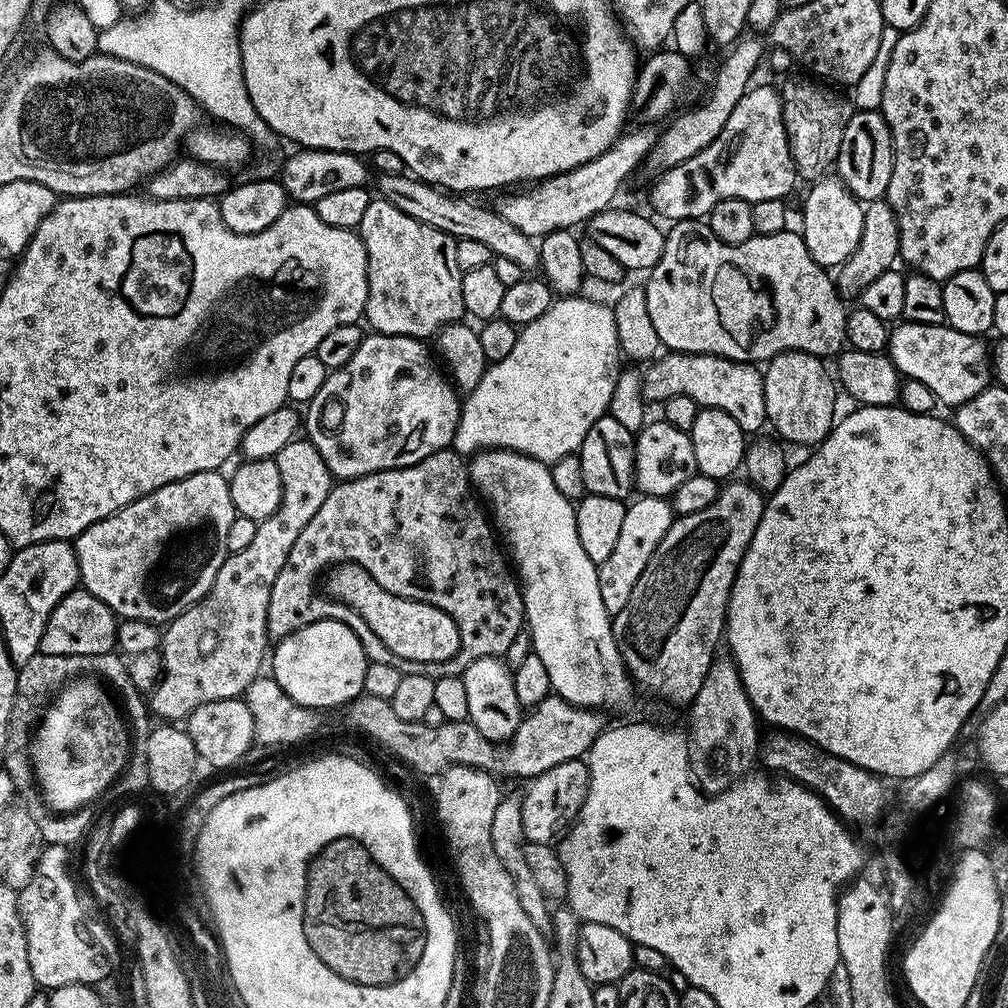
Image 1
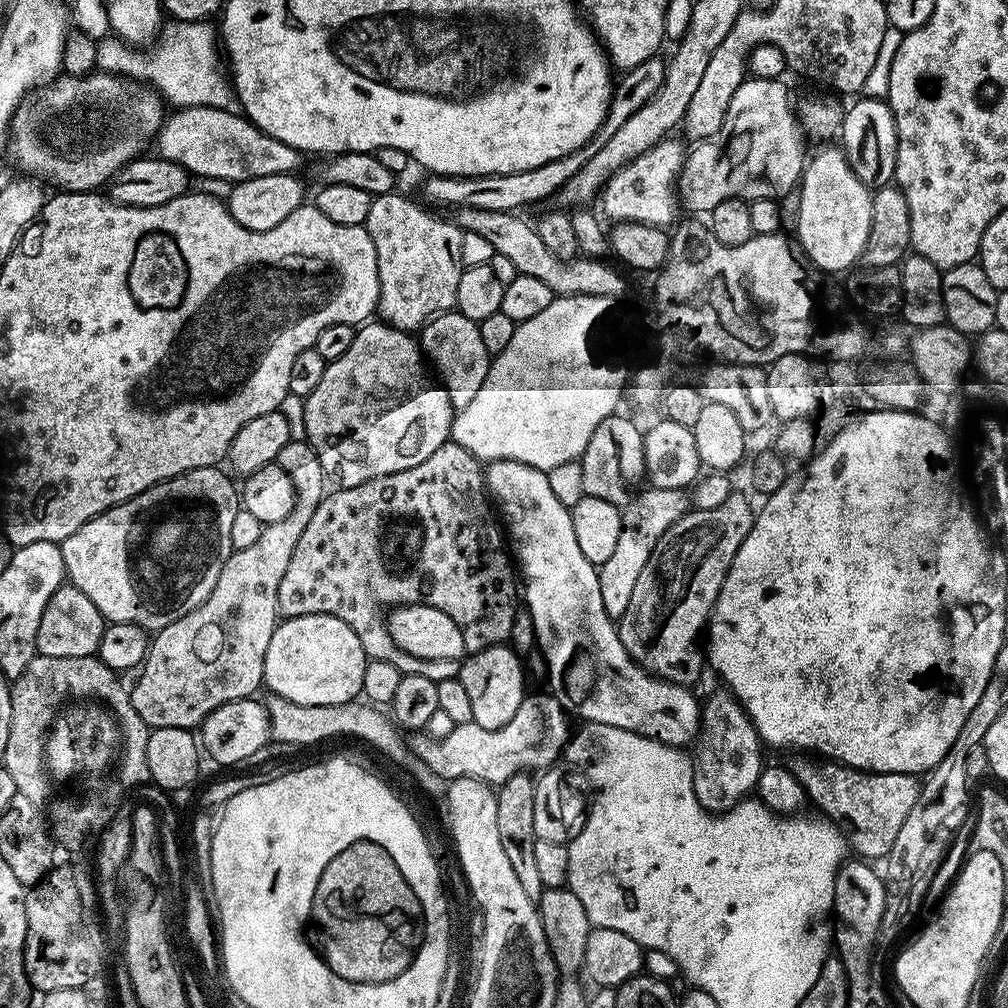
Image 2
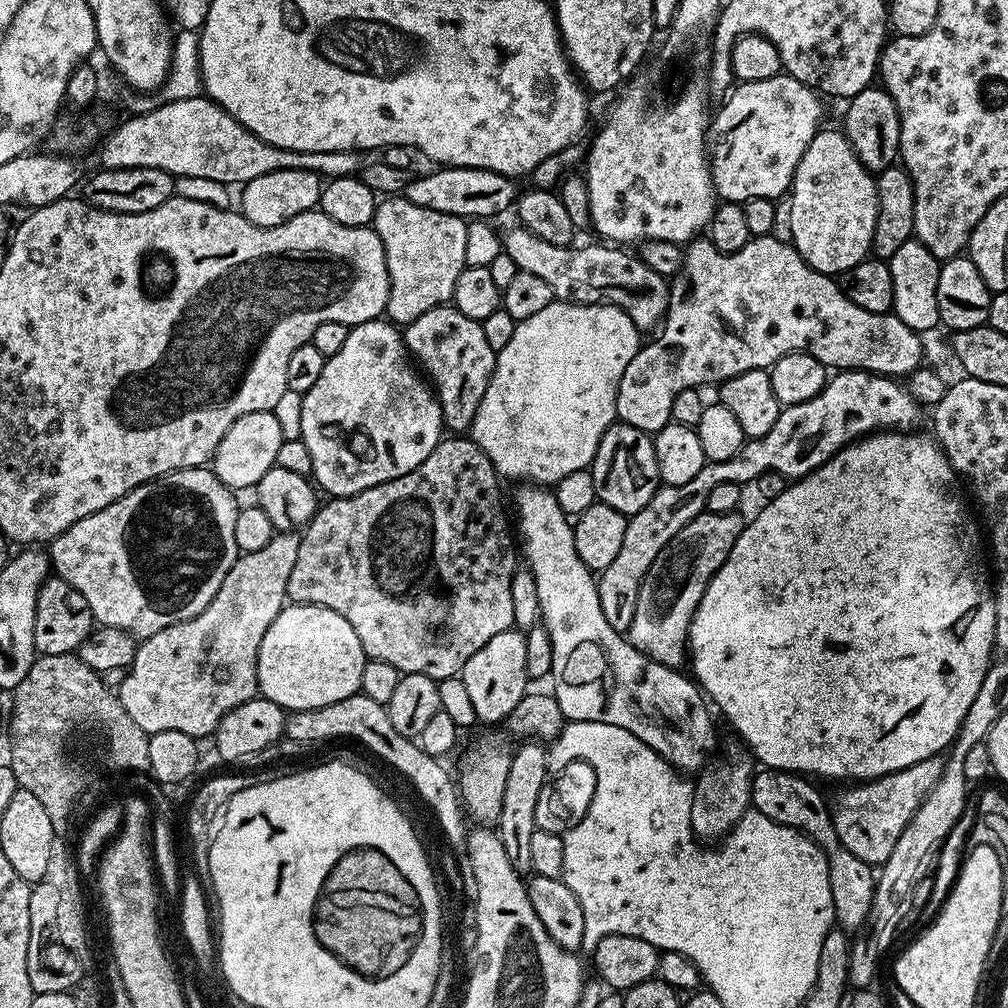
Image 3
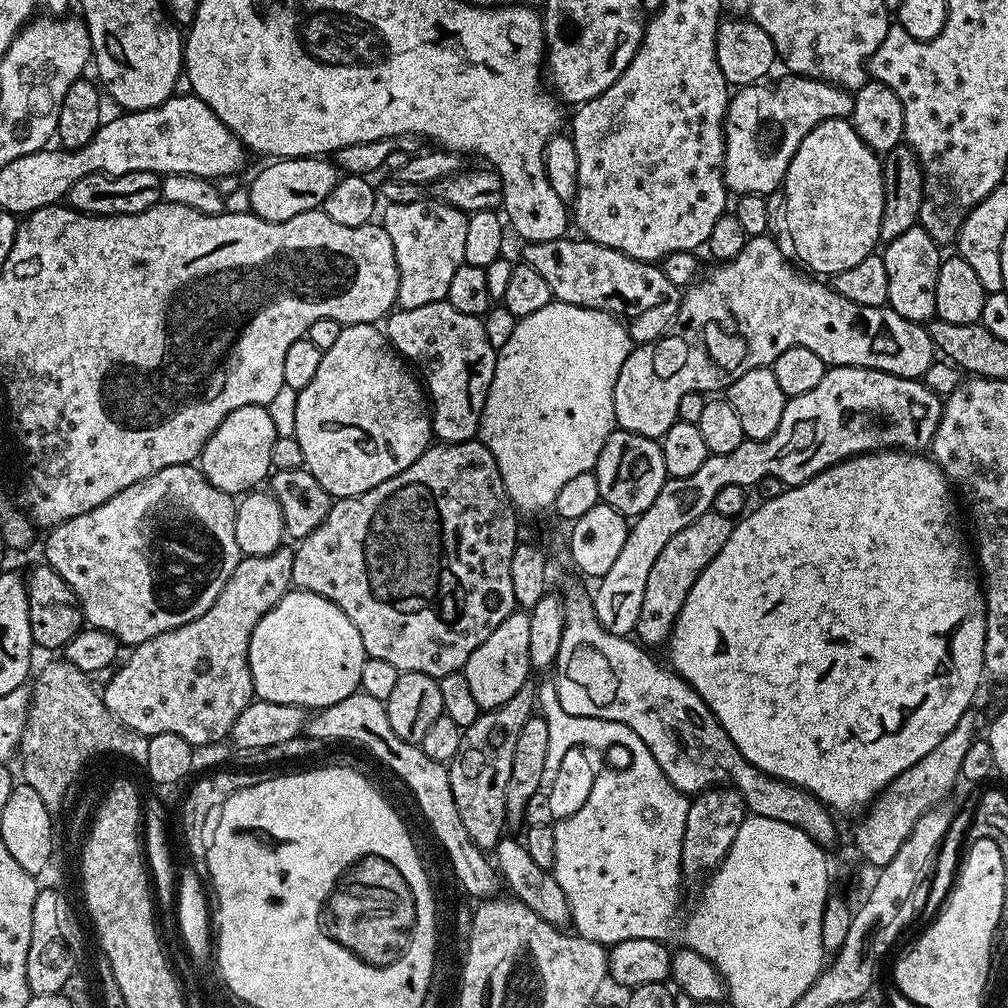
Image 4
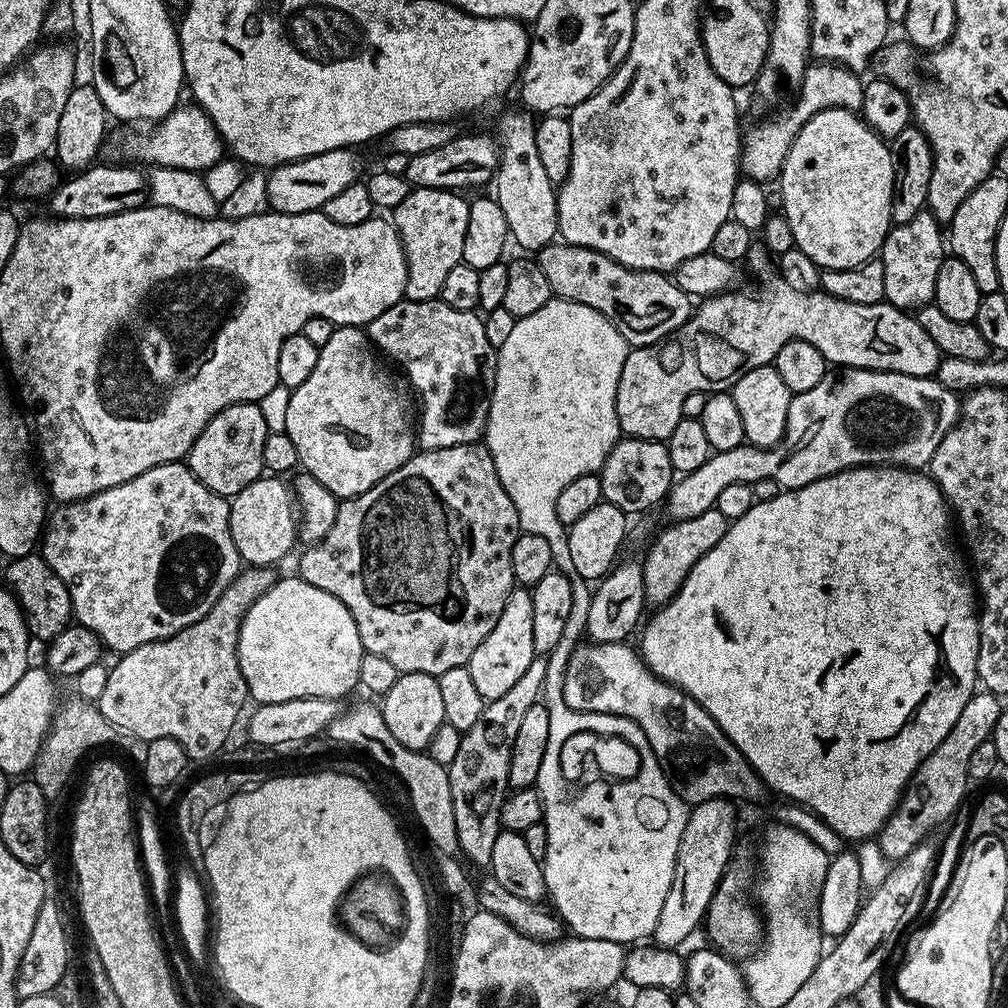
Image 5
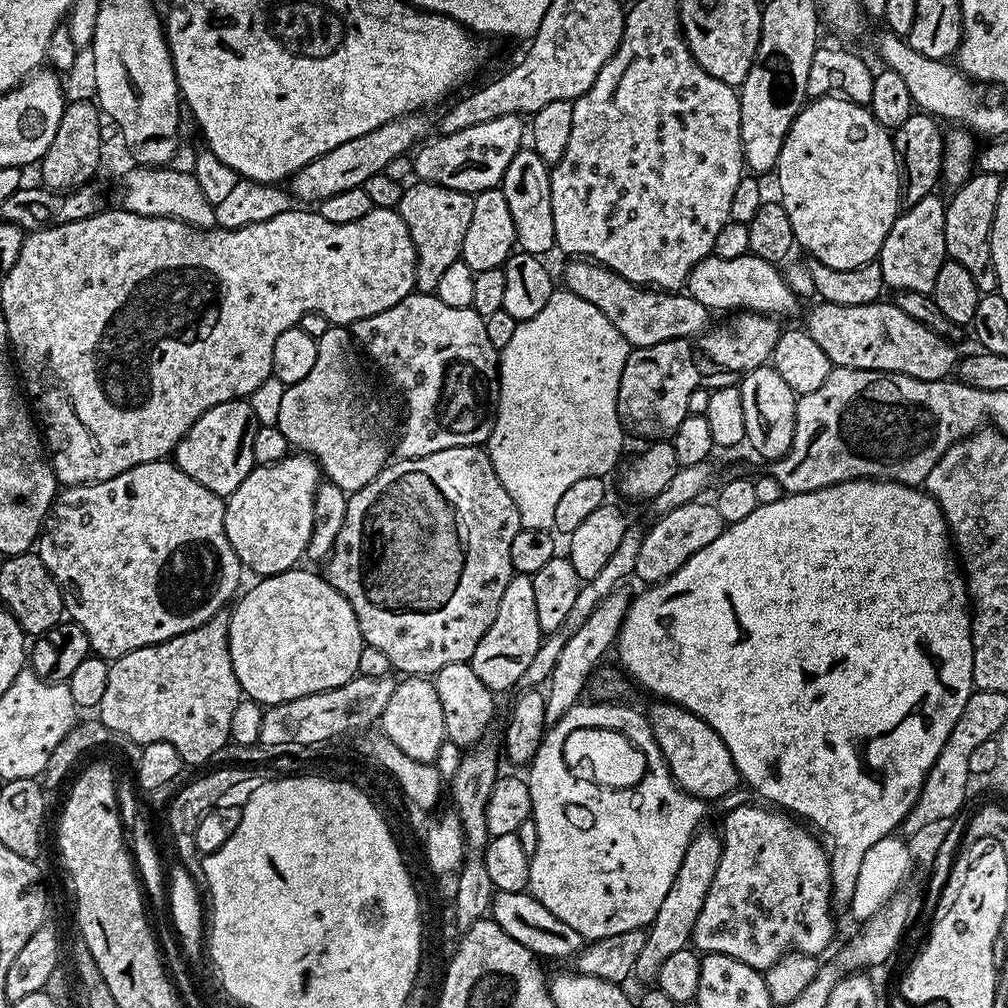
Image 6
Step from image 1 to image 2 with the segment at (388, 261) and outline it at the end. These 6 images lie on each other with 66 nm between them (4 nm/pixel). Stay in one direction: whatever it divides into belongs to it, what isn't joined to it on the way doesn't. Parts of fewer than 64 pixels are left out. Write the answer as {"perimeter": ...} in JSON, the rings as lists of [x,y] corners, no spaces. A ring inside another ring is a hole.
{"perimeter":[[[393,190],[381,196],[374,196],[370,214],[363,225],[370,234],[370,242],[374,242],[374,254],[378,254],[380,297],[376,307],[379,319],[385,324],[412,334],[441,312],[455,309],[458,278],[462,271],[462,232],[451,219],[443,220],[442,217],[435,216],[435,211],[427,207],[424,209],[414,201],[399,196],[398,193],[399,191]]]}

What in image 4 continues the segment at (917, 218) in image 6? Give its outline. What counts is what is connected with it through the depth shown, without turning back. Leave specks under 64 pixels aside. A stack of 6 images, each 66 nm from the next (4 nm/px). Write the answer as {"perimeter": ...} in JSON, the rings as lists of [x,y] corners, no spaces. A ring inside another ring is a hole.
{"perimeter":[[[919,226],[906,230],[898,238],[883,245],[882,255],[886,262],[886,278],[890,282],[887,307],[893,308],[911,324],[927,325],[936,316],[938,294],[938,270],[942,259],[941,245]]]}

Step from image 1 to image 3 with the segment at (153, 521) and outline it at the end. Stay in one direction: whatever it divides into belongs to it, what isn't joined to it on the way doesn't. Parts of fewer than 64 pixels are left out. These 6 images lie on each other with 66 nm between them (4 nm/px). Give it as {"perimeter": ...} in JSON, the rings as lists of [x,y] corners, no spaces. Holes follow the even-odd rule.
{"perimeter":[[[208,466],[159,476],[58,534],[50,544],[51,567],[59,579],[86,598],[97,625],[126,630],[137,638],[153,636],[166,626],[192,620],[218,594],[222,578],[238,555],[234,522],[238,522],[240,508],[236,496]]]}

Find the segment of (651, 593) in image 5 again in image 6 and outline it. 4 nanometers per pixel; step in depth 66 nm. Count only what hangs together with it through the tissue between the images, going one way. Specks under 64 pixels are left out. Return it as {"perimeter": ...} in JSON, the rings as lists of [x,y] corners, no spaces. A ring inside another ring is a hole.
{"perimeter":[[[693,502],[686,506],[678,506],[665,516],[653,519],[652,529],[649,527],[642,538],[642,550],[638,554],[638,566],[635,579],[645,580],[645,585],[661,583],[670,574],[674,574],[702,546],[710,546],[718,534],[725,530],[722,514],[718,514],[715,503]]]}

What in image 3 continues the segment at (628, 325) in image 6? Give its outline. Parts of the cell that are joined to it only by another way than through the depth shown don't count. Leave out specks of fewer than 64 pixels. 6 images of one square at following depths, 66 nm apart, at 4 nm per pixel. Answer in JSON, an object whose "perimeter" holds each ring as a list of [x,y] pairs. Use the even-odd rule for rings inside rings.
{"perimeter":[[[523,226],[515,227],[510,229],[508,233],[506,231],[503,233],[502,250],[506,254],[510,254],[510,258],[514,258],[519,271],[526,274],[535,274],[536,277],[545,280],[552,287],[553,297],[557,301],[566,304],[613,304],[621,308],[626,314],[630,314],[634,326],[641,330],[652,327],[655,329],[663,321],[664,313],[668,311],[669,281],[654,270],[650,270],[650,266],[646,266],[646,262],[642,262],[639,255],[632,253],[631,256],[628,253],[631,251],[620,246],[609,246],[604,242],[588,244],[585,248],[555,245],[544,242],[542,238],[536,237],[535,234],[529,232]]]}

